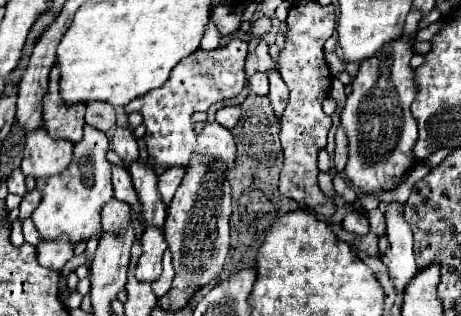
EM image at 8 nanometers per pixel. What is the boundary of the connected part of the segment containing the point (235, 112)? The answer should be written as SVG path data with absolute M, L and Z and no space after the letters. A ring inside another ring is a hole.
M239 104L225 106L225 108L217 110L217 114L215 114L215 120L221 122L221 124L223 124L225 128L229 128L229 130L239 122L239 118L241 118L241 106L239 106Z

